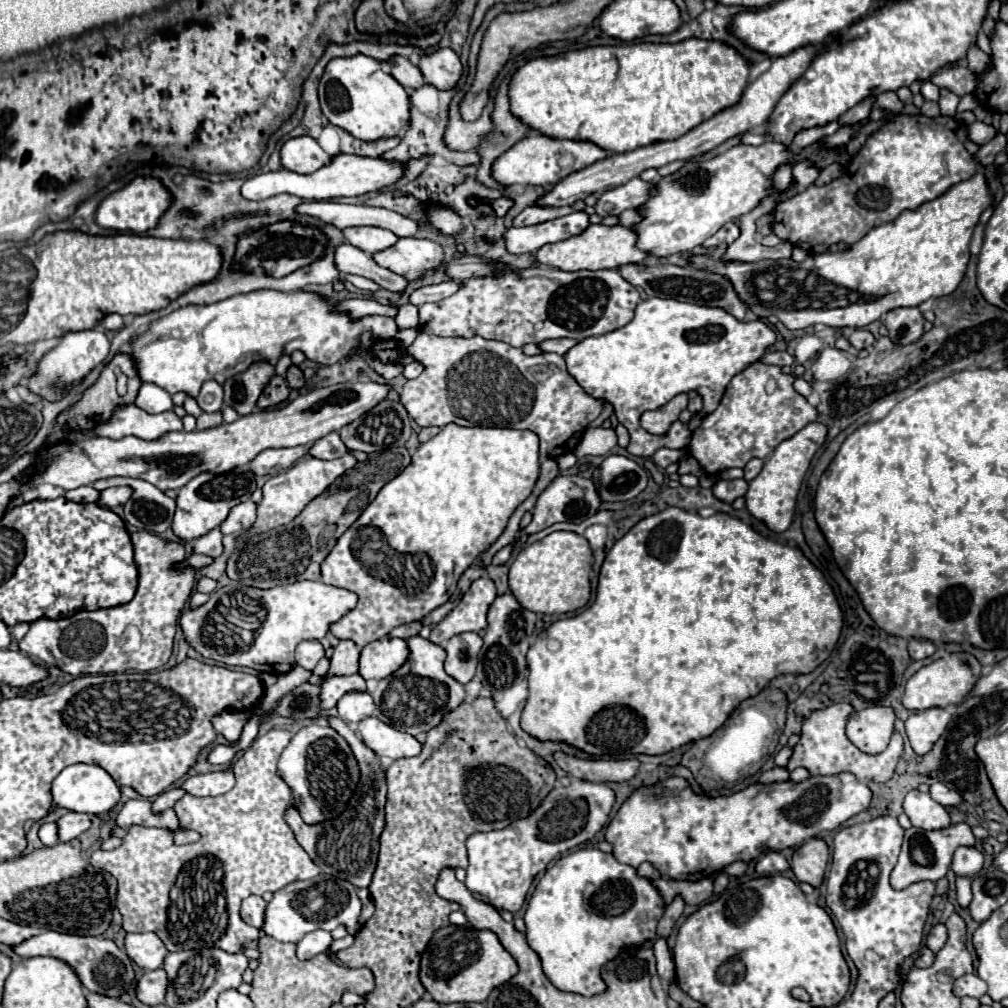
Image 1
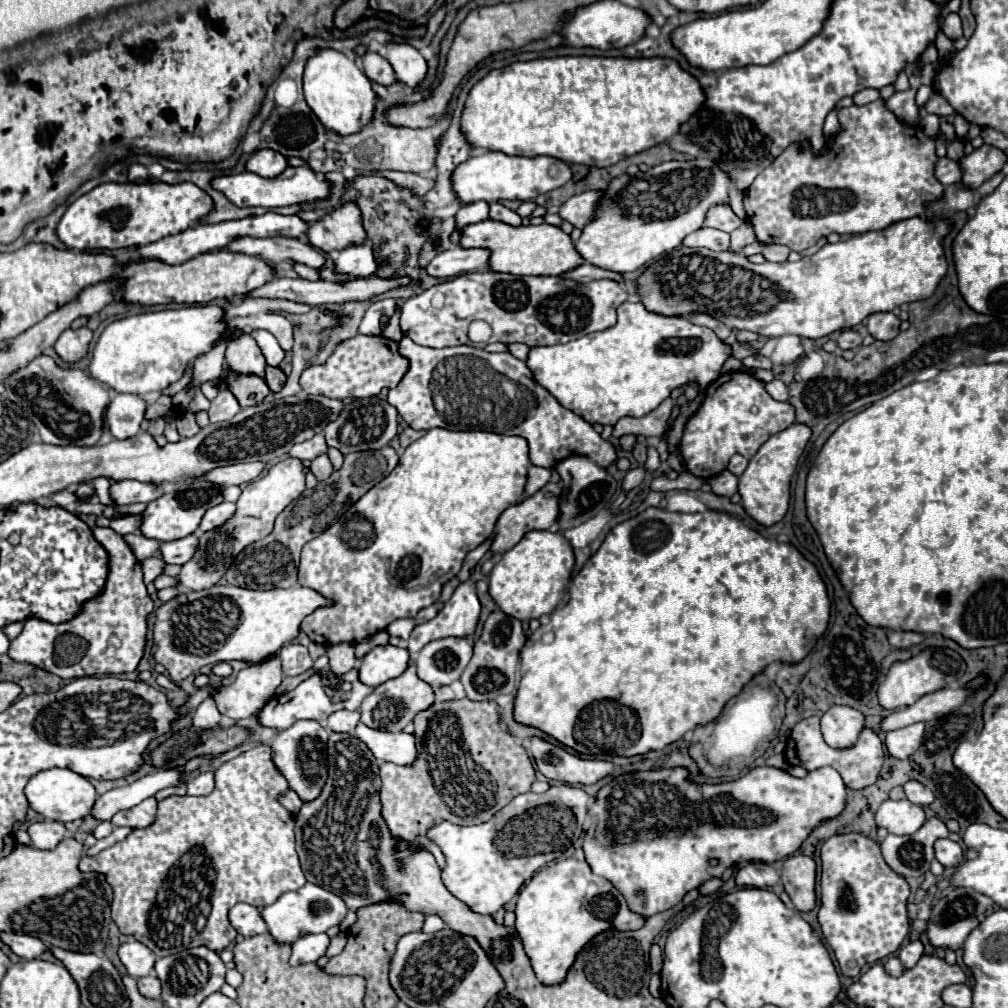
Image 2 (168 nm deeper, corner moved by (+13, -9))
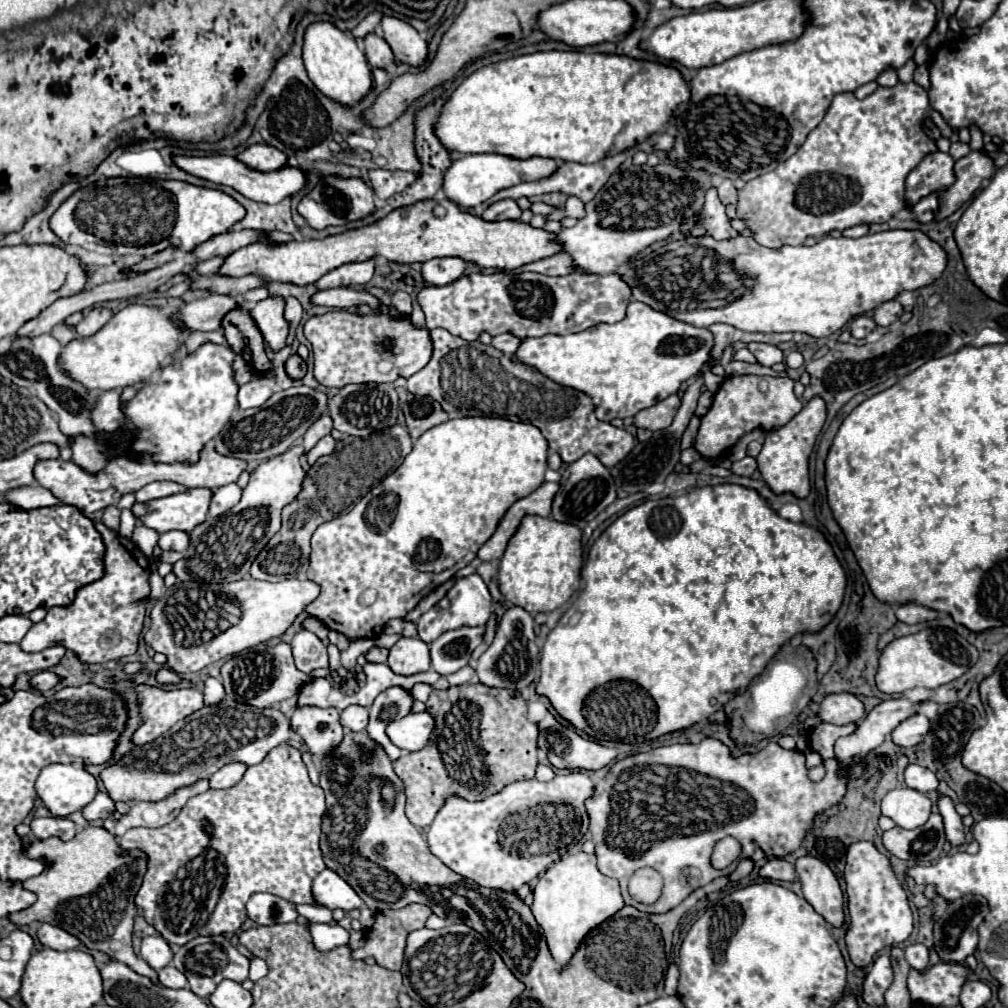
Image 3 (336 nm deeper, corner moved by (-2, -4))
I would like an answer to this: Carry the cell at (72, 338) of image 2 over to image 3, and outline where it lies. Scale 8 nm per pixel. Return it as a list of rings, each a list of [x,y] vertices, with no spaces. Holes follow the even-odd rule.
[[[93,308],[93,310],[75,326],[79,338],[89,338],[89,336],[93,336],[95,332],[99,332],[99,330],[111,320],[111,316],[113,316],[113,312],[107,310],[107,308]]]

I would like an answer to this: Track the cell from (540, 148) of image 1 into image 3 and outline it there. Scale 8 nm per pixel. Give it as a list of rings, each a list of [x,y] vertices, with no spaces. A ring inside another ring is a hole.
[[[463,154],[463,156],[457,156],[453,166],[445,172],[443,192],[449,196],[449,200],[459,204],[461,208],[473,208],[489,200],[493,194],[497,194],[503,188],[511,188],[521,182],[537,182],[537,180],[549,178],[551,174],[557,172],[557,168],[559,168],[557,160],[541,158],[541,156],[519,160],[503,154]]]

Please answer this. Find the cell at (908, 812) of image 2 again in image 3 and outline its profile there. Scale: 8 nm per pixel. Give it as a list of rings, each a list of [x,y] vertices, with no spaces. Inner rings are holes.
[[[895,788],[881,802],[883,816],[907,830],[923,826],[931,816],[931,808],[931,800],[923,792],[911,788]]]

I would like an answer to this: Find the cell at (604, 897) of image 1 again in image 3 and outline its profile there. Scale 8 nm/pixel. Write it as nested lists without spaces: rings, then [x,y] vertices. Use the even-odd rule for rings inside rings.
[[[577,852],[571,854],[557,864],[549,866],[543,876],[539,876],[537,886],[533,888],[533,916],[537,924],[543,928],[543,934],[547,938],[551,956],[557,964],[569,964],[573,954],[577,952],[583,938],[603,924],[607,918],[617,914],[625,902],[619,892],[619,882],[615,878],[609,878],[597,870],[595,856]]]

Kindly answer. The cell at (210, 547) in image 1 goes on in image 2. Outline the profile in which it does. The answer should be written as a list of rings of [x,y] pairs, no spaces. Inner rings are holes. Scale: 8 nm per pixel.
[[[188,535],[184,539],[160,543],[160,553],[162,553],[162,559],[166,563],[184,565],[188,559],[192,559],[196,547],[198,547],[198,539],[194,535]]]

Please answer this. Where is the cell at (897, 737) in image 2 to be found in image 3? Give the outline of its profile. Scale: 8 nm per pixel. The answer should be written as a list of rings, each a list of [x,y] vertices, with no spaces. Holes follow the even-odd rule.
[[[915,714],[907,720],[903,720],[895,730],[893,730],[893,742],[901,748],[913,748],[919,742],[923,742],[923,738],[927,736],[931,724],[927,720],[925,714]]]

